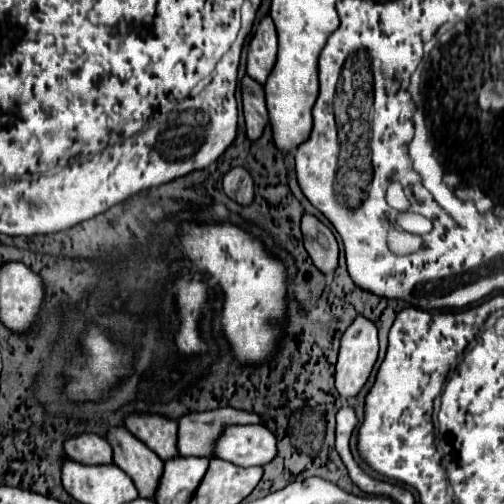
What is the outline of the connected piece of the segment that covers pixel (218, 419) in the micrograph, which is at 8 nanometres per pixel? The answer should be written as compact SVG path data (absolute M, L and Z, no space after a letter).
M216 408L206 412L190 412L178 418L178 454L182 456L208 456L216 436L228 424L260 424L252 412L236 408Z

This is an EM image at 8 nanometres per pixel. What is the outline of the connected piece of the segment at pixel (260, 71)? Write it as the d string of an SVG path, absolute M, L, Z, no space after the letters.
M264 16L248 44L246 72L254 80L264 84L274 62L276 62L276 30L274 30L272 18Z

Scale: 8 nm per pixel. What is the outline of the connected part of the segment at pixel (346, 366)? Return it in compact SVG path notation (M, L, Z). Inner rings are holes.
M358 314L340 342L336 364L336 390L350 398L360 392L368 380L378 356L378 328L372 320Z

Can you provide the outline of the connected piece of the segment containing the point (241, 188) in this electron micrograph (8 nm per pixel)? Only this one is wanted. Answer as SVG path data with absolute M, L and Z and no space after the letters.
M236 166L224 174L222 189L236 202L252 202L254 198L254 182L244 166Z

